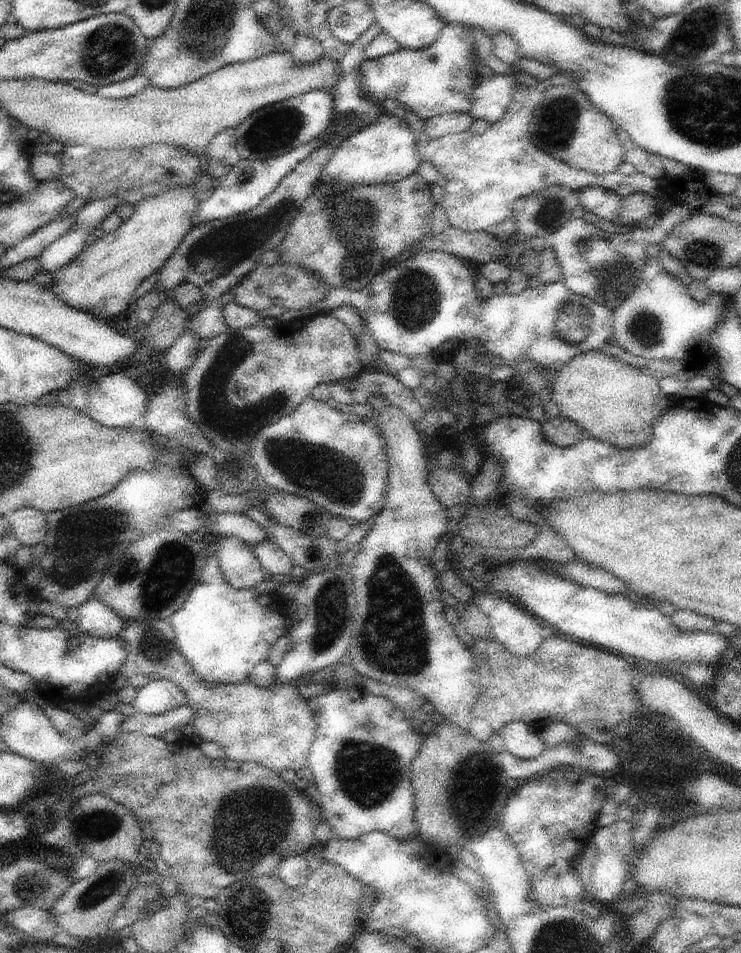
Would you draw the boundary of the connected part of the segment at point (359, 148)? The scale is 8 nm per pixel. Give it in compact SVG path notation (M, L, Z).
M380 114L378 120L360 132L345 138L328 161L321 183L340 186L342 190L360 186L400 182L416 173L423 160L418 156L417 141L405 118Z

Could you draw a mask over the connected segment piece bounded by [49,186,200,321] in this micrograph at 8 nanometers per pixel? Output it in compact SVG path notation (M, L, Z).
M176 186L169 188L164 194L154 194L144 198L136 208L126 211L125 219L114 232L99 233L99 239L94 245L84 247L68 266L63 266L52 273L52 286L49 289L70 308L87 312L98 320L104 321L110 316L128 310L129 305L133 305L134 293L140 284L152 273L157 273L182 244L182 240L193 227L192 220L199 207L200 202L194 197L193 187L189 186Z

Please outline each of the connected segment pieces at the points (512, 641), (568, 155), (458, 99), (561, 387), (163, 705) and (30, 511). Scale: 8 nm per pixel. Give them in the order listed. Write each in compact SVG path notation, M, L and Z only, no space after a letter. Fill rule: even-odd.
M489 593L487 615L492 637L514 656L528 658L544 644L549 628L533 615L526 614L513 599L502 593Z
M571 82L550 86L536 109L530 124L532 144L550 156L596 176L618 172L624 160L624 146L617 136L617 129L592 101Z
M460 23L446 24L438 40L428 48L400 48L394 54L365 59L361 68L372 92L371 98L379 103L388 98L399 100L424 120L449 112L470 113L472 90L480 73L476 69L476 42L468 29Z
M601 350L580 352L556 372L552 384L551 400L558 406L559 414L579 424L591 437L608 442L618 448L636 448L652 440L653 426L670 408L670 398L658 384L659 379L639 367L633 367Z
M152 677L151 681L137 690L137 697L132 704L138 712L159 715L176 710L187 702L184 690L176 682Z
M34 507L19 508L11 513L10 528L22 545L35 547L47 535L47 514Z

